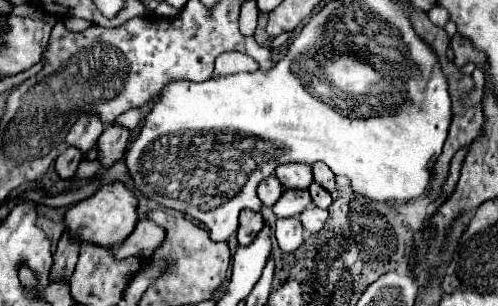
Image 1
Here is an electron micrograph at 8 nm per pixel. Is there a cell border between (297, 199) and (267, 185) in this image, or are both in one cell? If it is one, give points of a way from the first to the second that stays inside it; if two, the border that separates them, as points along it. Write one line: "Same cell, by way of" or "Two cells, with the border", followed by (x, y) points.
Two cells, with the border (272, 209), (274, 207), (274, 204), (276, 204), (276, 202), (278, 202), (278, 200), (280, 199), (280, 196), (282, 196), (284, 190)

